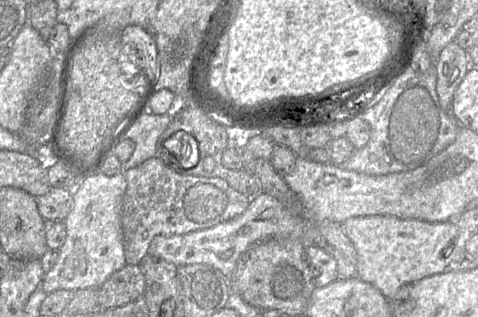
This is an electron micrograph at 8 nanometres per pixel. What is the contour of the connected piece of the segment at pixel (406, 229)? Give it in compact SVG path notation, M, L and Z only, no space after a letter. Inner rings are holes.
M372 215L352 217L341 225L357 253L357 277L377 288L388 300L392 300L404 284L448 270L449 257L443 250L455 243L458 234L456 220L427 222Z

